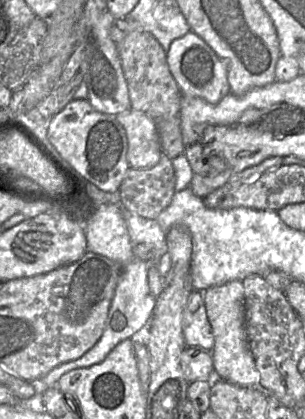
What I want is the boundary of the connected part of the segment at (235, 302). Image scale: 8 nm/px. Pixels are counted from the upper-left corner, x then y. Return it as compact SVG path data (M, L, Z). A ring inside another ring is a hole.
M233 280L206 289L204 305L214 336L212 358L215 376L213 379L225 380L241 387L259 387L260 375L249 348L245 329L243 282Z

